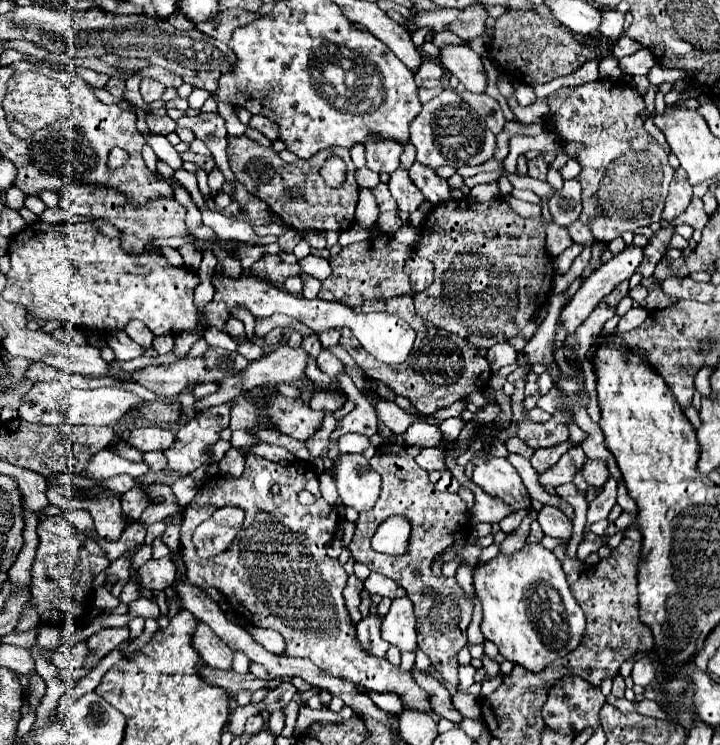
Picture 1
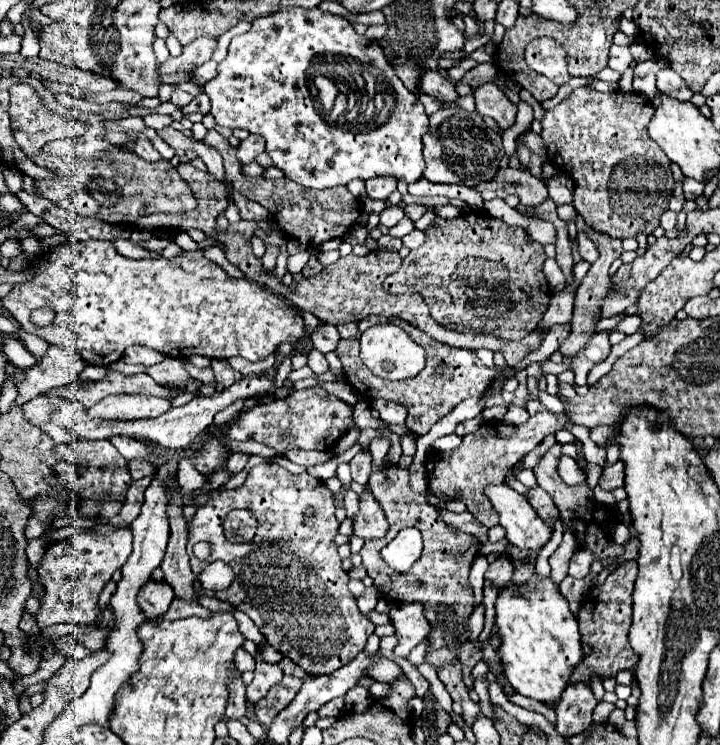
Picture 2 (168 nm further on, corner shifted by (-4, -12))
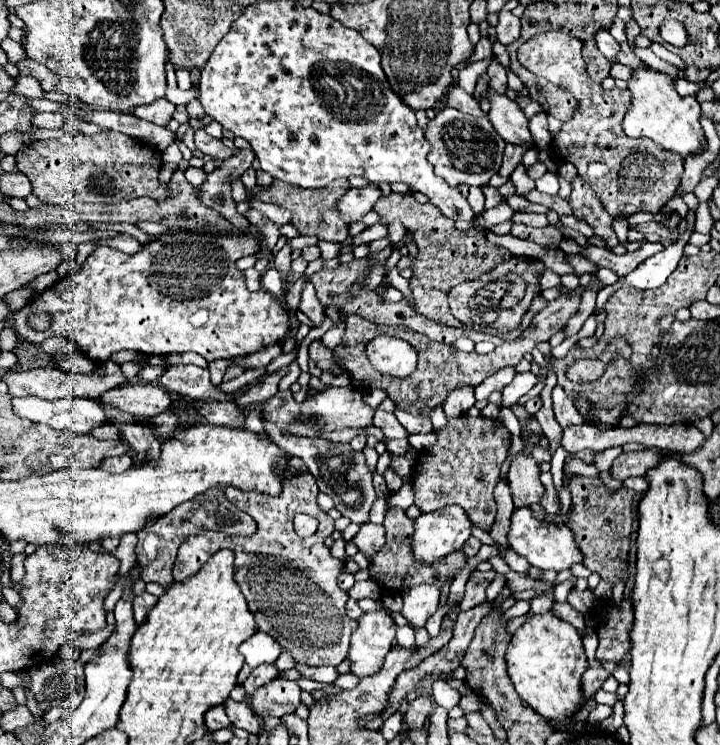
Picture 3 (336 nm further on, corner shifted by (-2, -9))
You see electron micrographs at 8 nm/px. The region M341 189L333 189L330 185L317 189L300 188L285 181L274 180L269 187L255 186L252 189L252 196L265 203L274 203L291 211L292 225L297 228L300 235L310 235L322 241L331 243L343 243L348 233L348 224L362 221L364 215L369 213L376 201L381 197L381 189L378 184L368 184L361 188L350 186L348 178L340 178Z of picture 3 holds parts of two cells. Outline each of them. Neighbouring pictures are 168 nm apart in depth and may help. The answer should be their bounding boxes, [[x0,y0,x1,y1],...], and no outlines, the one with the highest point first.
[[251,178,350,244],[336,184,381,224]]

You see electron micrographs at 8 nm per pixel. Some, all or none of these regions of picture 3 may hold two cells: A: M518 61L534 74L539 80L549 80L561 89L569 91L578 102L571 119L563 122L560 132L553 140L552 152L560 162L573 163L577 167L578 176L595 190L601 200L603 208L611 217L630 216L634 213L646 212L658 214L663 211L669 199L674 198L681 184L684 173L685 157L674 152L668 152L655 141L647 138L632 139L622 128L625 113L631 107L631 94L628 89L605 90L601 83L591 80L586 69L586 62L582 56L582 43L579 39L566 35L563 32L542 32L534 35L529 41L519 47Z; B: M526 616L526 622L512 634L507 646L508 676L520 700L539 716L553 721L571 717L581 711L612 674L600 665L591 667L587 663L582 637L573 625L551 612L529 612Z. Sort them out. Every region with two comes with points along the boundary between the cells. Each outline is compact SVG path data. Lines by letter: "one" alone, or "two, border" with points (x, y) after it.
A: one
B: two, border (590, 666), (581, 675), (582, 693), (588, 698)

